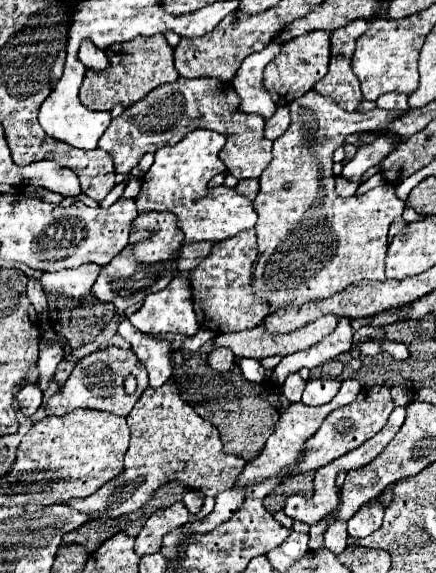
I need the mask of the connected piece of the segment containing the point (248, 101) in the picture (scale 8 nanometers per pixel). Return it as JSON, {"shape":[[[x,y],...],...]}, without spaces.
{"shape":[[[271,42],[263,52],[255,52],[243,60],[237,76],[233,78],[233,88],[241,98],[241,110],[247,114],[259,114],[269,120],[277,106],[271,100],[269,92],[263,88],[263,68],[279,54],[281,44]]]}

